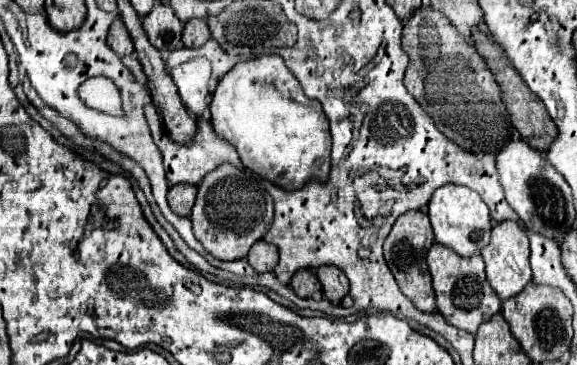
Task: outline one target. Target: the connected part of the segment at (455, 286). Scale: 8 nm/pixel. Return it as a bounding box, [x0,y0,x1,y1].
[426,243,502,335]

